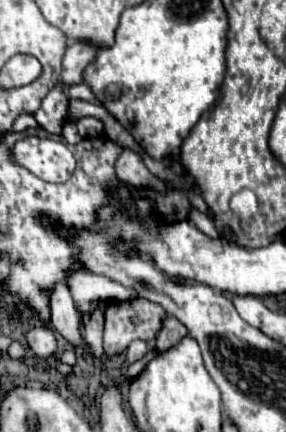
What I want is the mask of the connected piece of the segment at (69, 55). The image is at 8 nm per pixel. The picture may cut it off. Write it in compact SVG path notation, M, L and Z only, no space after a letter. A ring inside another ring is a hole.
M84 40L72 42L70 48L64 54L62 82L64 84L78 84L78 82L82 82L82 72L96 58L96 52L98 52L98 48L92 46L90 42L84 42Z

